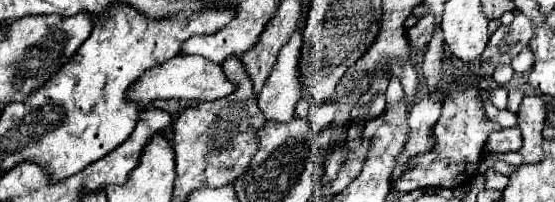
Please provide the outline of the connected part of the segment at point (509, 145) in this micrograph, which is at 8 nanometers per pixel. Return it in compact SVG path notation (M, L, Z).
M516 125L512 129L493 132L487 140L486 147L488 151L510 153L510 151L518 151L520 145L522 145L522 135L519 126Z

